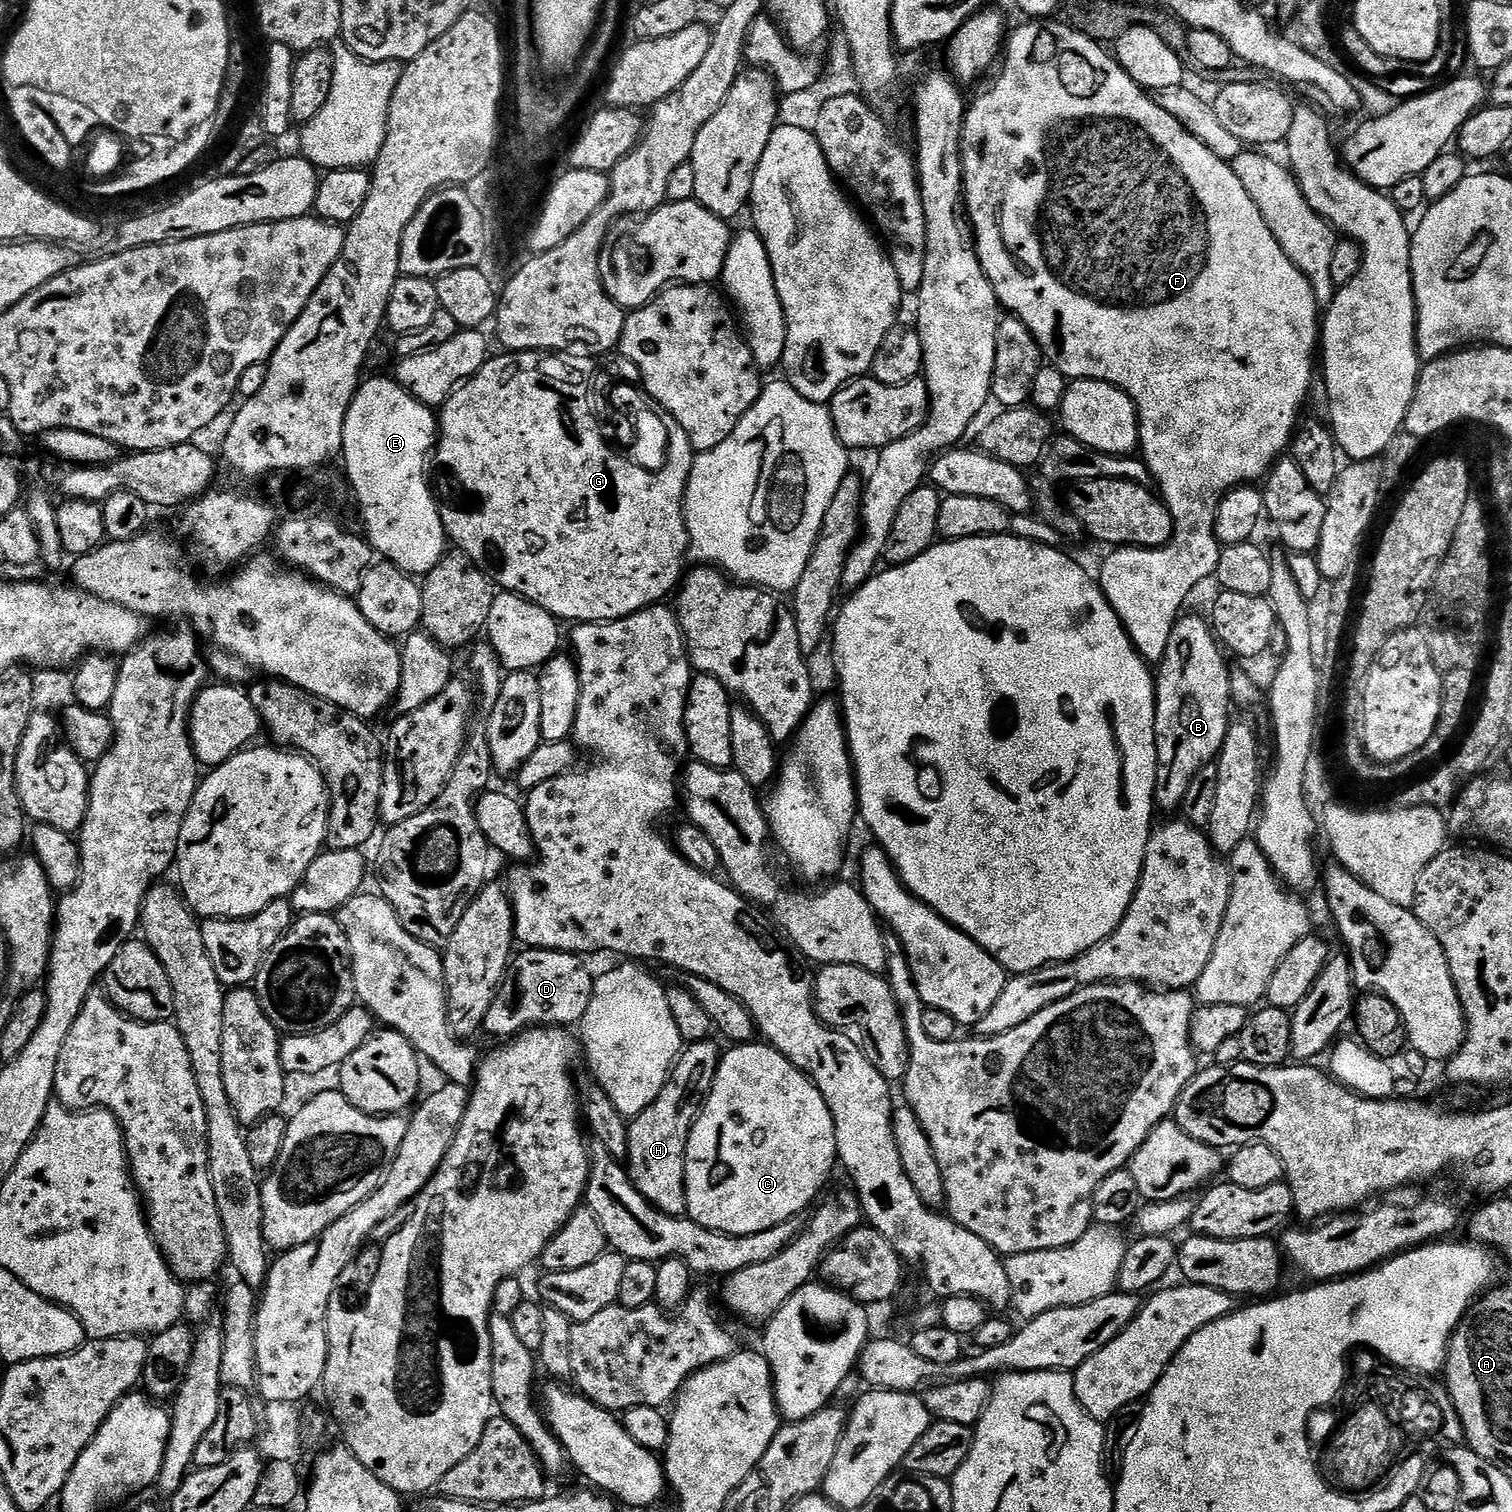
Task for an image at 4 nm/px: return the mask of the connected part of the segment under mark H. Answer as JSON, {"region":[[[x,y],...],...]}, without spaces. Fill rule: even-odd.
{"region":[[[709,1038],[689,1044],[681,1051],[677,1061],[662,1086],[662,1094],[642,1110],[642,1114],[631,1117],[628,1133],[630,1150],[626,1171],[632,1185],[649,1200],[654,1207],[671,1216],[684,1216],[688,1211],[686,1202],[686,1146],[696,1125],[700,1112],[714,1086],[716,1071],[720,1065],[722,1048]]]}

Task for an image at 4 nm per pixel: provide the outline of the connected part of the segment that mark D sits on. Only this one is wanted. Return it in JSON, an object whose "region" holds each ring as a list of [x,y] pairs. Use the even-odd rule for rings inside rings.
{"region":[[[530,948],[521,953],[508,965],[498,994],[494,1002],[490,1002],[483,1031],[492,1036],[504,1036],[500,1038],[511,1038],[537,1026],[579,1025],[586,1014],[586,1006],[590,1006],[594,972],[574,952]]]}

